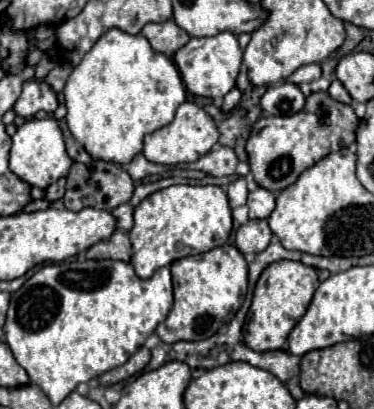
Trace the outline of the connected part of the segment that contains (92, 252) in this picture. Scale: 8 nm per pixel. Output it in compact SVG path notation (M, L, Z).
M114 231L110 239L92 245L86 251L86 257L88 259L120 259L120 261L130 261L132 245L130 245L130 239L122 231Z

